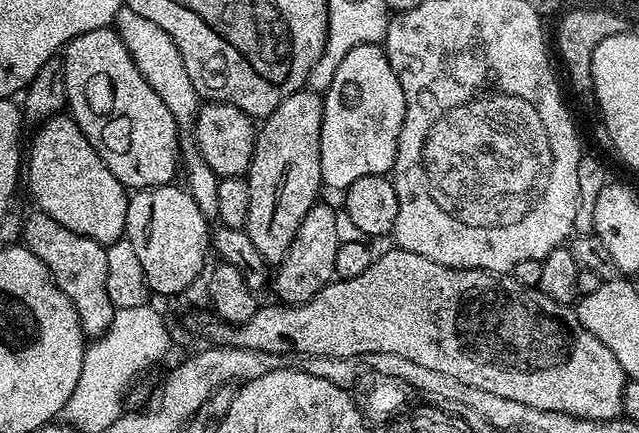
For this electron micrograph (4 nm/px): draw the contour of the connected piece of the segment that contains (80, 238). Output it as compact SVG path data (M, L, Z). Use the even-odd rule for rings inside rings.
M38 211L22 218L21 241L29 251L33 251L33 255L37 255L37 259L41 259L41 263L45 263L57 287L61 287L61 291L65 291L67 298L75 304L84 338L94 339L109 331L116 308L105 287L106 248L85 235L77 235L77 231L69 231L69 227L61 227L57 219L49 219L49 215Z

